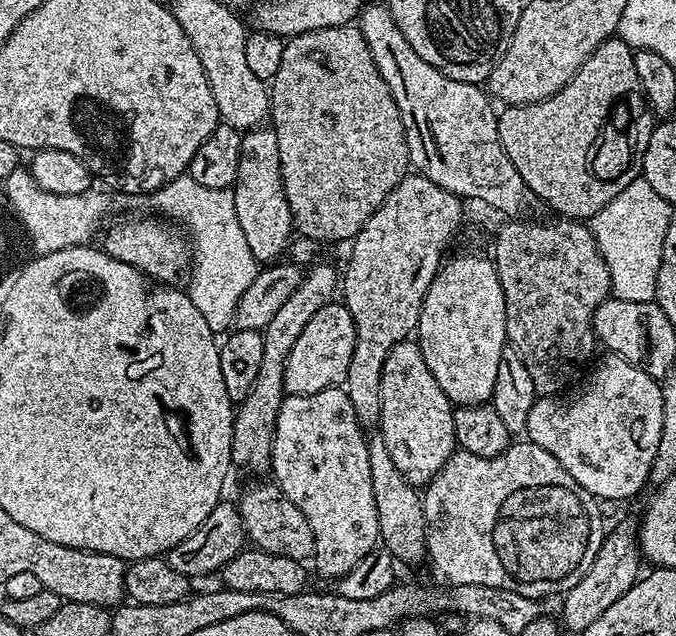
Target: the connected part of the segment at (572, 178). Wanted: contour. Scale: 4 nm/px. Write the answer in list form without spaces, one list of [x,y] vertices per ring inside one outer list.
[[[619,38],[605,40],[587,56],[584,65],[576,71],[574,78],[570,78],[570,82],[566,86],[562,86],[562,90],[558,90],[550,98],[533,104],[513,104],[505,107],[504,112],[499,113],[498,138],[502,138],[502,150],[506,150],[506,158],[510,158],[510,162],[514,162],[514,170],[518,170],[518,174],[522,174],[522,182],[526,182],[526,186],[530,186],[530,190],[534,190],[534,194],[538,194],[540,201],[551,211],[553,208],[556,211],[553,213],[559,214],[561,217],[581,222],[591,221],[592,216],[598,214],[598,210],[602,210],[602,206],[606,206],[606,202],[610,202],[618,194],[622,194],[622,190],[626,190],[626,186],[630,186],[630,182],[641,175],[646,146],[650,142],[650,134],[654,127],[654,117],[652,108],[644,97],[642,82],[638,82],[638,66],[634,66],[635,57],[636,52],[624,40]]]

